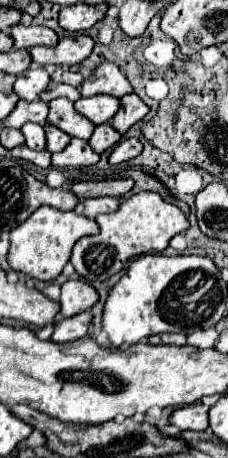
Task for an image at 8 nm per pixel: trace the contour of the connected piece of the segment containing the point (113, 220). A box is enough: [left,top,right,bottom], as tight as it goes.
[71,191,187,281]

